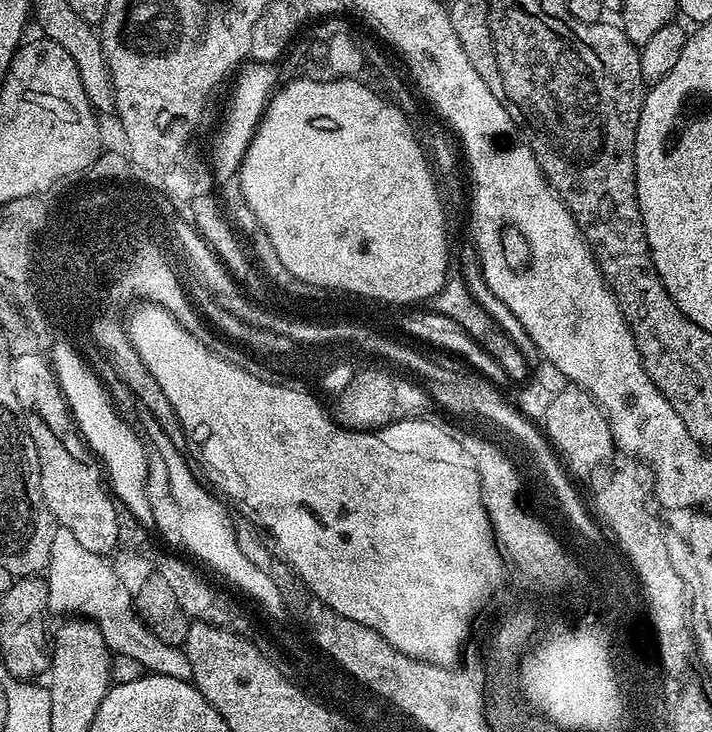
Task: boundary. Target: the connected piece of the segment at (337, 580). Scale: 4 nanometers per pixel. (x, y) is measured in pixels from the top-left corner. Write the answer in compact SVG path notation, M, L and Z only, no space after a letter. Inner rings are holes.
M149 302L141 303L138 307L141 308L134 309L132 317L129 320L127 317L126 320L126 331L134 350L138 350L146 370L150 370L158 386L162 386L162 394L170 398L173 414L180 416L183 426L188 428L188 436L193 436L198 458L203 458L208 470L216 475L216 483L222 486L223 495L231 496L233 501L238 501L240 498L248 500L250 502L246 507L248 512L254 508L260 511L259 523L272 535L273 542L280 547L285 560L283 563L292 569L301 581L316 588L318 595L323 597L323 601L332 611L337 611L348 620L358 622L372 632L376 632L402 654L427 663L455 665L464 639L472 632L472 623L475 622L476 615L495 598L496 592L504 588L506 560L498 547L491 518L484 508L476 472L414 453L398 454L397 451L384 446L379 435L371 431L352 431L341 427L327 411L324 413L323 406L310 393L303 392L300 388L287 388L284 385L287 383L284 382L273 382L271 379L256 377L239 365L226 360L213 349L212 353L203 344L204 340L199 335L184 329L167 309Z

